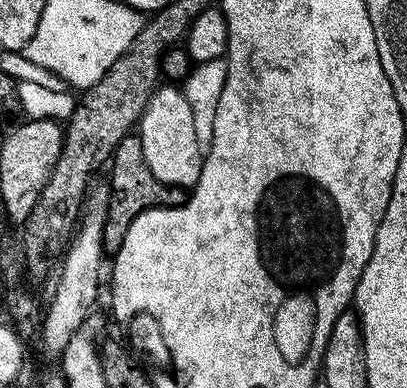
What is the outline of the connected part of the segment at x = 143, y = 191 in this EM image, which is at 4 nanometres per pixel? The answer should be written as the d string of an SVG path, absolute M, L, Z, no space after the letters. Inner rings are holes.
M139 133L128 134L116 145L110 155L112 175L108 178L108 206L104 210L104 254L114 256L118 248L122 248L122 240L126 240L126 232L130 224L142 212L147 210L163 210L166 206L182 206L186 194L181 187L167 186L150 172L150 164L146 164L146 156L142 152L142 140Z

